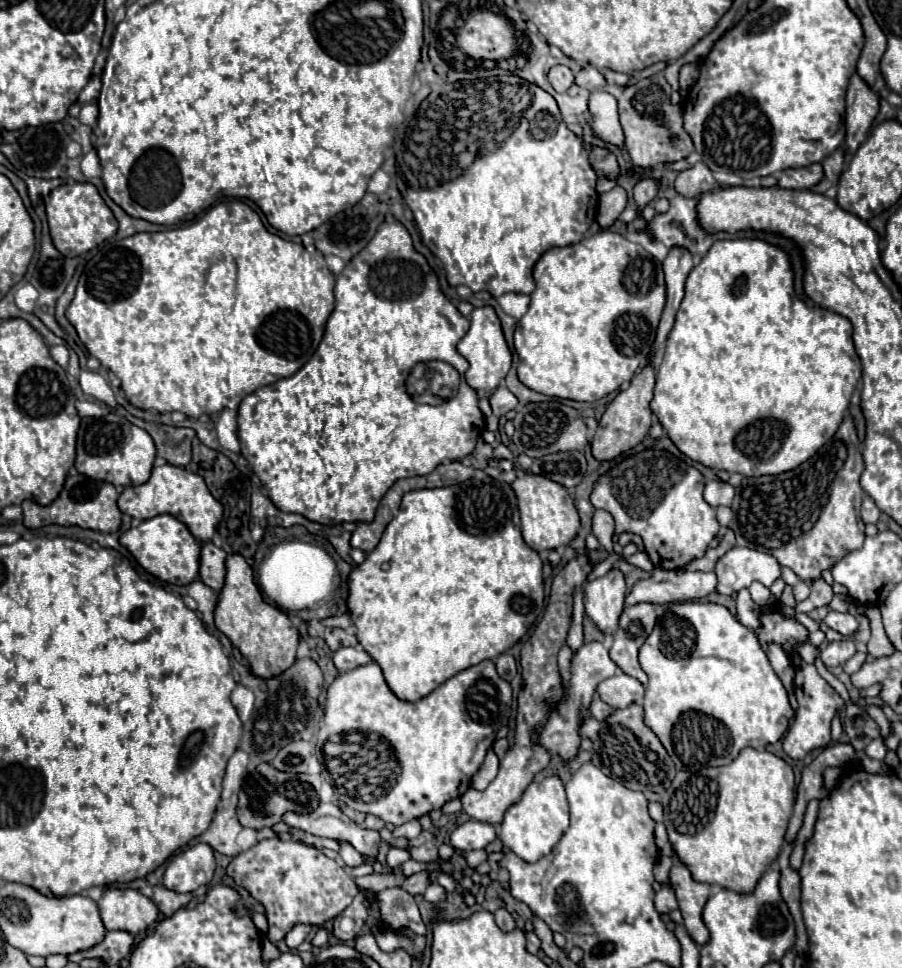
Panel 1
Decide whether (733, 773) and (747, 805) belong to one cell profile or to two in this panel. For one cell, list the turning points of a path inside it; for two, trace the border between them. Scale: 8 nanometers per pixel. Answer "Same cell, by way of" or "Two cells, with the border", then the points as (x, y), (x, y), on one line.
Same cell, by way of (751, 786)

